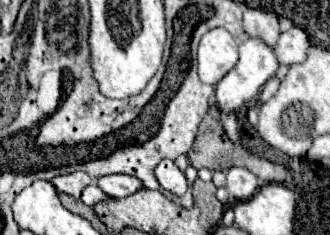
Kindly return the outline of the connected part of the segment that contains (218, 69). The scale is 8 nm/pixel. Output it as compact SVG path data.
M214 28L200 40L198 74L204 84L216 86L238 62L238 40L224 28Z

